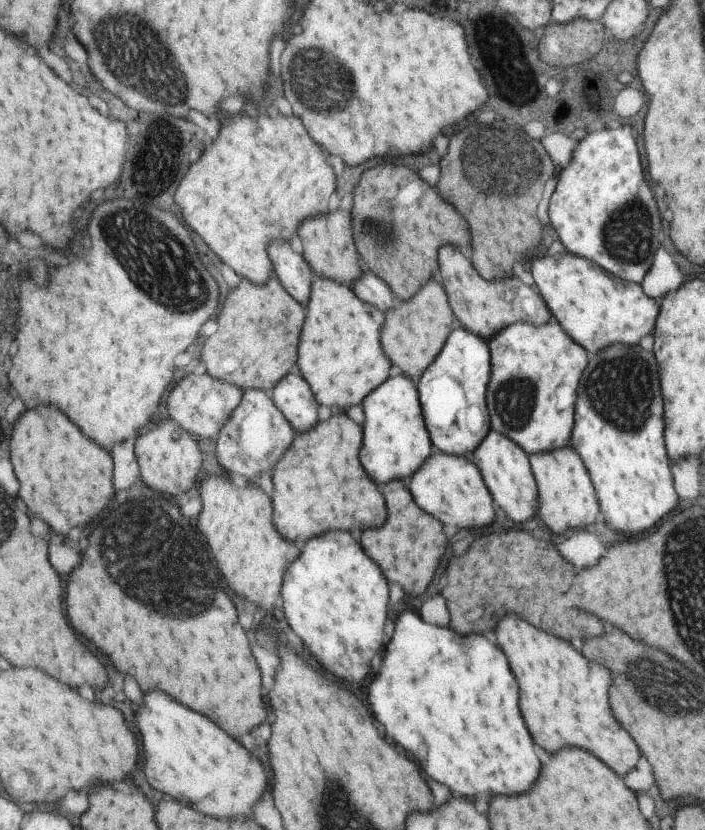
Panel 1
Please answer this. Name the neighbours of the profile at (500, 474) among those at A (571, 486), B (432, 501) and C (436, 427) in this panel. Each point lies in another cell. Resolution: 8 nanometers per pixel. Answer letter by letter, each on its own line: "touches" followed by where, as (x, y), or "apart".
A: touches (537, 493)
B: touches (482, 475)
C: touches (480, 443)

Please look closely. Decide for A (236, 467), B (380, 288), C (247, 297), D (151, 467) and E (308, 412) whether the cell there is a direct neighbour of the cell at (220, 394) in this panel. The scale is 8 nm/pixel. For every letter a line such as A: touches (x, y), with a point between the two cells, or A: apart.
A: touches (231, 415)
B: apart
C: touches (225, 382)
D: touches (183, 428)
E: apart

